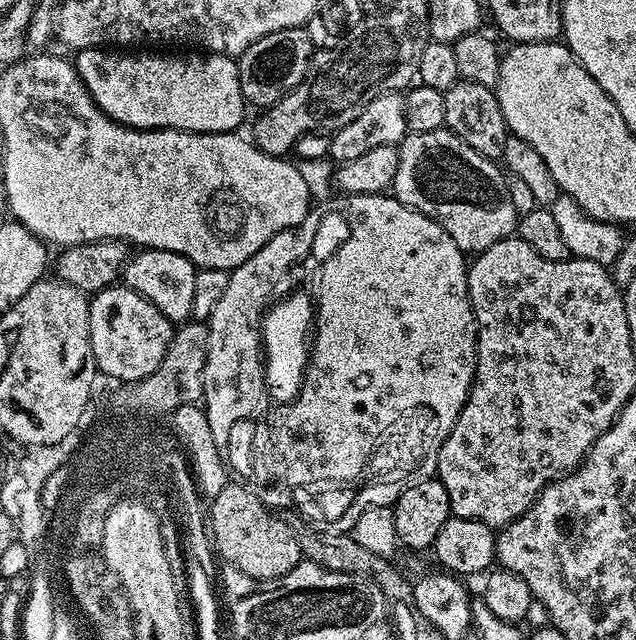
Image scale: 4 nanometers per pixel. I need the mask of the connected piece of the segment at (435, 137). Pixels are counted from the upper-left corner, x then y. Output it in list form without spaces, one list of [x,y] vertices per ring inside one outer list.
[[[446,128],[426,133],[409,133],[401,142],[397,154],[399,167],[391,186],[392,196],[407,207],[418,209],[423,215],[435,219],[435,223],[439,223],[439,227],[443,227],[443,231],[447,231],[447,235],[455,239],[455,247],[459,247],[462,253],[476,255],[499,243],[504,237],[514,236],[519,208],[517,209],[512,195],[509,194],[509,185],[505,182],[506,174],[496,160],[479,155],[479,151],[467,147],[467,143],[463,143]]]

